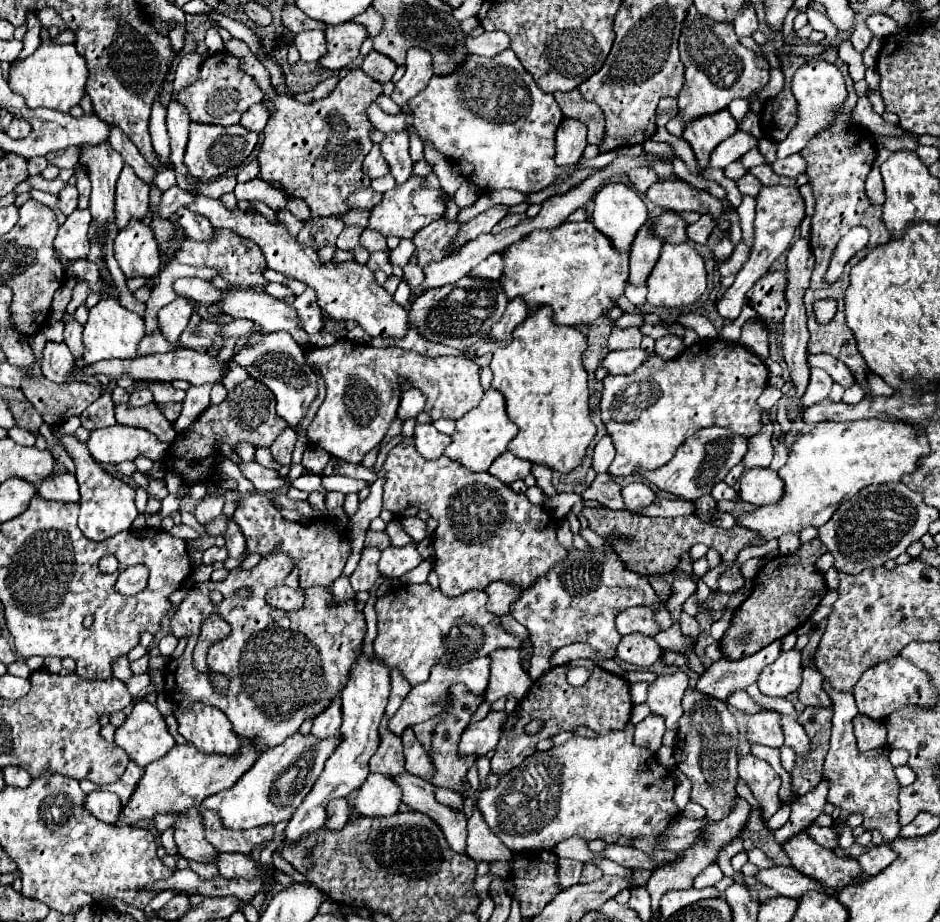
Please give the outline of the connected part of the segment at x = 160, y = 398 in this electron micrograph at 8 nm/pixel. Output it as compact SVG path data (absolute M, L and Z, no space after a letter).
M138 381L134 383L134 387L150 387L150 391L154 393L154 401L164 403L164 401L184 401L186 391L182 389L174 389L170 383L148 383L148 381Z

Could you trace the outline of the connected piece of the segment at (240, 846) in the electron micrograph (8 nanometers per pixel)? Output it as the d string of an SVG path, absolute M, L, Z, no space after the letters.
M204 811L202 819L204 819L206 841L220 853L234 851L234 853L244 853L244 855L250 857L252 849L256 845L262 845L262 843L270 841L272 835L274 835L274 827L272 825L264 825L264 827L248 829L248 831L226 829L222 825L220 817L214 811Z

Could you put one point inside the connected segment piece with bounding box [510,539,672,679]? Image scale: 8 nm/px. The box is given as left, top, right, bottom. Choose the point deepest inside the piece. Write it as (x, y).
(577, 600)

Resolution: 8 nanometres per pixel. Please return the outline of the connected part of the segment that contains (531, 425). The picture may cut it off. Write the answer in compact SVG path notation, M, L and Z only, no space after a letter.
M536 309L536 313L530 313L528 321L516 329L516 337L508 349L496 349L494 345L494 357L490 361L490 369L494 373L492 387L504 395L508 419L520 429L508 443L510 453L558 473L570 473L582 463L586 449L596 435L596 425L592 423L588 409L588 375L582 365L584 351L586 335L574 327L552 325L552 309Z

